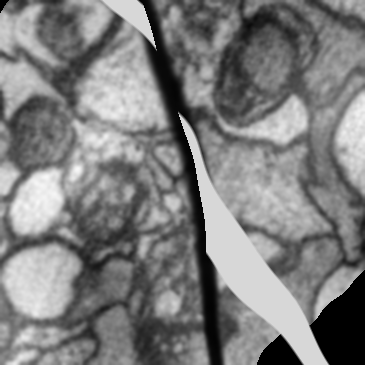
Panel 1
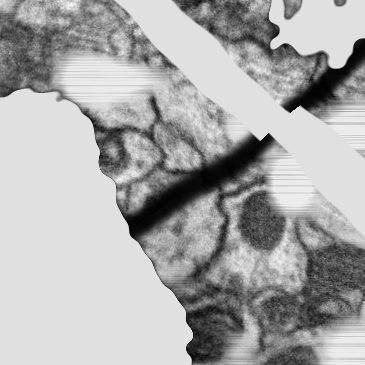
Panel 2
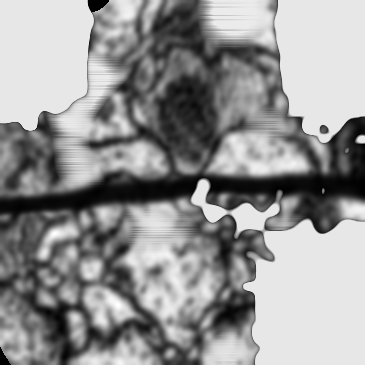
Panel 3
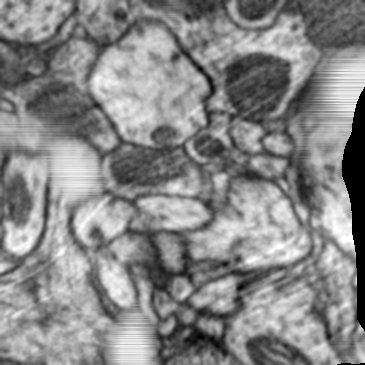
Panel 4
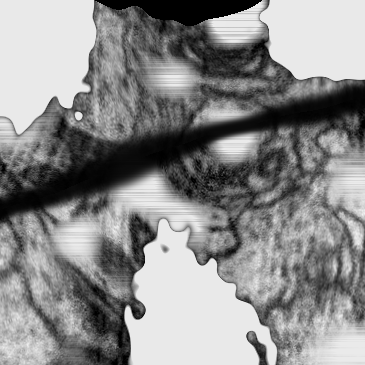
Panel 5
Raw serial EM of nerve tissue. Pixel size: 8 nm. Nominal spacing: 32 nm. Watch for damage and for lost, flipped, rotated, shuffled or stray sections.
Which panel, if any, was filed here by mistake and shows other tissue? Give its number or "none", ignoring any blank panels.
1

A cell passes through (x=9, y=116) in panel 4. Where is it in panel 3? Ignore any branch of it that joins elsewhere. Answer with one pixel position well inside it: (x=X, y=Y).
(x=146, y=68)

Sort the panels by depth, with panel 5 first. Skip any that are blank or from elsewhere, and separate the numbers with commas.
5, 2, 3, 4

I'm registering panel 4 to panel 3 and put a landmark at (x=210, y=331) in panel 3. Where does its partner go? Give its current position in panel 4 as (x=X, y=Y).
(x=312, y=217)

